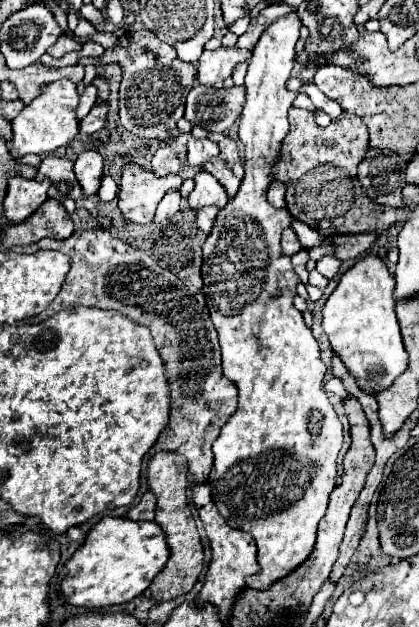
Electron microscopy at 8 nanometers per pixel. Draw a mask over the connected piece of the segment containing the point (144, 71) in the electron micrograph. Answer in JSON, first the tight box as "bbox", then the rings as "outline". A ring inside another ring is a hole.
{"bbox":[80,29,196,139],"outline":[[[148,29],[124,35],[118,45],[114,49],[108,49],[102,57],[80,59],[80,65],[113,63],[118,63],[124,71],[118,91],[122,127],[138,137],[174,139],[178,135],[176,121],[184,115],[188,89],[192,89],[196,83],[196,67],[180,61],[172,45],[158,41],[158,37]]]}

